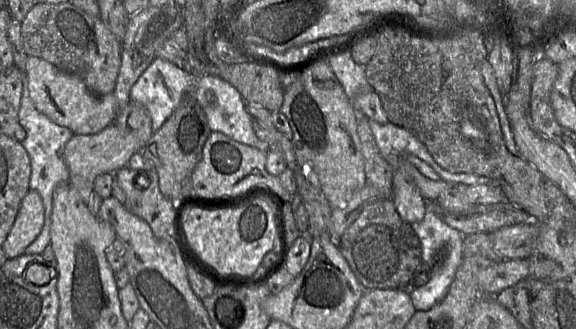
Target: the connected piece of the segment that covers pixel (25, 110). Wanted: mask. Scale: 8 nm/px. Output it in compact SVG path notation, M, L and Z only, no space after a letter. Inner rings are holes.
M22 73L23 90L18 112L20 125L26 131L26 138L21 142L30 158L31 175L29 188L39 193L44 206L44 224L37 238L25 249L24 254L42 254L44 249L51 244L50 226L52 213L53 192L60 183L69 182L69 170L63 159L65 144L72 138L74 133L67 127L59 126L52 122L47 116L39 112L29 94L26 75Z

